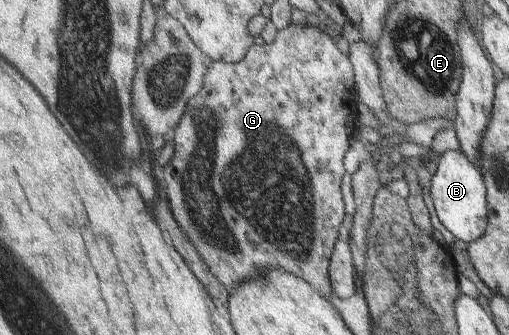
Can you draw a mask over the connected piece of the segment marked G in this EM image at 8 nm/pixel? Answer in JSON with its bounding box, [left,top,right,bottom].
[162,25,359,298]

